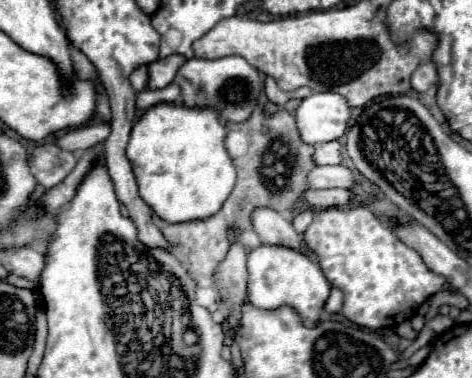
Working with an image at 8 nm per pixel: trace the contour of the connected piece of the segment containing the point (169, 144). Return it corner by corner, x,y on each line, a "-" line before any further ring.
157,104
149,108
131,130
127,146
127,158
131,160
139,196
151,206
151,210
165,222
193,222
205,220
217,214
235,186
235,166
225,150
223,138
227,134
225,124
219,122
211,108
183,108
175,104

